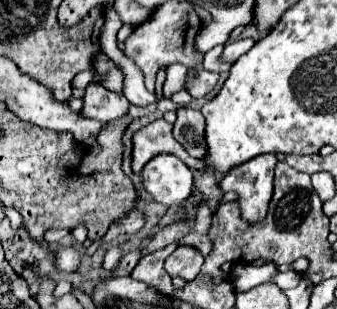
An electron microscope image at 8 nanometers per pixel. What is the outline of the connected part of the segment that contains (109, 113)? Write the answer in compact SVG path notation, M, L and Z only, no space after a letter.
M89 84L85 88L85 96L83 96L83 108L81 108L81 116L91 118L91 120L99 120L99 122L107 122L107 120L115 120L121 118L127 112L127 98L123 94L117 92L107 92L105 86L101 84Z

